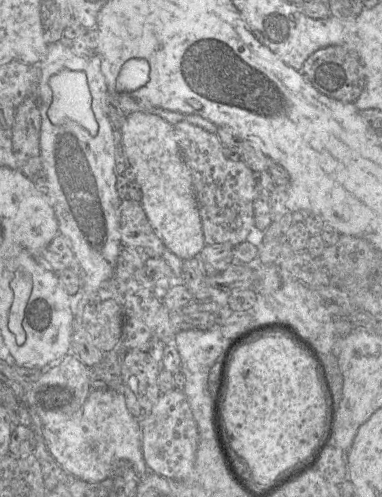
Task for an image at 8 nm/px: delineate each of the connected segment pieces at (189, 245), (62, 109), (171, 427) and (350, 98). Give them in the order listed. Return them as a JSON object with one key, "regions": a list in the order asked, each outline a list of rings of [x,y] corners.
{"regions":[[[[137,111],[127,113],[126,120],[120,132],[129,163],[134,168],[135,180],[142,189],[143,197],[141,204],[151,226],[161,238],[165,247],[181,260],[184,261],[198,257],[206,245],[203,236],[202,221],[195,196],[193,178],[183,160],[173,126],[159,115]]],[[[62,70],[50,77],[49,85],[53,93],[52,103],[47,112],[50,122],[54,125],[61,125],[72,120],[92,136],[96,136],[99,125],[92,110],[92,98],[86,74],[83,71]]],[[[174,389],[161,394],[150,414],[139,425],[142,455],[149,471],[166,480],[187,478],[195,463],[198,433],[183,391]]],[[[329,45],[312,53],[301,72],[322,94],[341,102],[354,103],[365,87],[365,70],[359,54],[344,45]]]]}

